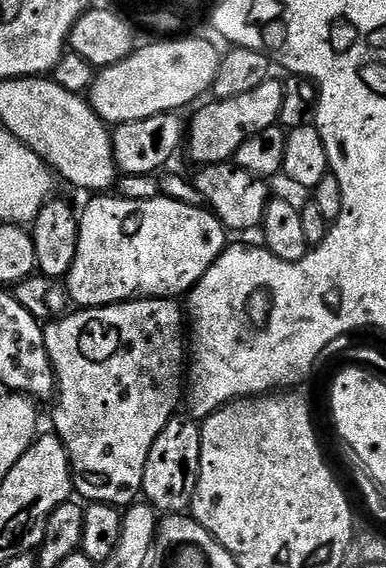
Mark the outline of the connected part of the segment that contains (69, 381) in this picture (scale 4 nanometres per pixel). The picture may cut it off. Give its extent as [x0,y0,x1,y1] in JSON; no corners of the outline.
[44,298,186,508]

